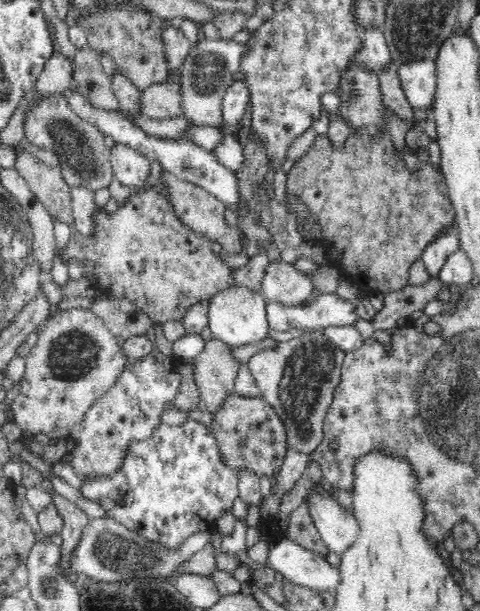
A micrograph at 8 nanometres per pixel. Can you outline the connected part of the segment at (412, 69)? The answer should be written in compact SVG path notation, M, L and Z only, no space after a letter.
M434 60L404 63L398 66L401 87L412 107L425 109L435 96Z

